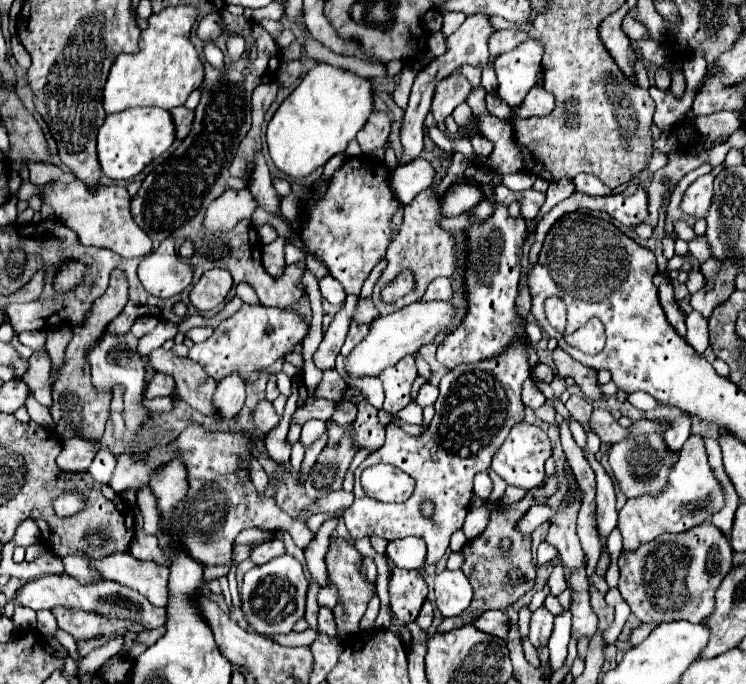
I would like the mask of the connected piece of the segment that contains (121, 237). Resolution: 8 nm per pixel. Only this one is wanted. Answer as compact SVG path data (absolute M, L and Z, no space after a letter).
M75 180L71 184L63 182L47 184L43 190L37 190L37 186L33 186L31 182L23 182L15 198L29 200L33 194L41 194L43 200L53 206L57 218L73 232L77 232L79 242L85 246L107 248L123 258L141 258L151 252L151 239L135 224L129 212L131 196L125 190L125 186L99 186L97 192L91 194L81 180Z

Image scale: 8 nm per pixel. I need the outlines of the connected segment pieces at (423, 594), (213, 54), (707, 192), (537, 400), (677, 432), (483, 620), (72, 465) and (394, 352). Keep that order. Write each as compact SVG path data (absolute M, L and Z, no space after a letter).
M395 568L389 580L393 626L405 626L413 622L427 598L427 584L417 570Z
M205 42L203 52L205 52L205 60L207 60L211 66L223 68L223 52L217 48L215 42Z
M705 174L697 178L685 192L681 210L695 216L695 218L707 218L707 208L713 198L713 174Z
M529 376L527 382L523 384L523 404L525 404L527 408L531 408L531 410L537 410L539 406L543 406L543 402L545 402L545 396L543 396L541 390L537 388L535 380Z
M681 414L677 420L673 420L669 424L669 428L665 430L665 444L669 446L671 452L679 452L681 446L685 444L685 440L691 436L691 422L693 418L689 414Z
M487 610L481 616L477 616L471 624L481 632L487 632L487 634L499 636L499 638L505 638L507 632L509 632L507 618L505 618L505 614L501 610Z
M73 436L65 440L57 464L63 470L87 470L99 450L101 450L101 440L87 440L81 436Z
M413 302L393 314L387 316L375 316L369 324L369 334L351 350L351 354L345 358L345 372L351 378L363 378L363 376L379 376L385 368L397 364L401 358L417 352L423 344L433 342L439 332L445 332L445 328L453 320L453 306L449 302Z

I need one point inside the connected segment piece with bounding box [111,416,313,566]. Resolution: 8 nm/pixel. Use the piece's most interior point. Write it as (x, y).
(217, 506)

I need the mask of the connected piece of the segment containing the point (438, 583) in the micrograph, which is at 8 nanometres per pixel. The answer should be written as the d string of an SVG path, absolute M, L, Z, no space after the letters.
M443 570L435 576L435 606L445 618L459 616L471 598L473 588L461 570Z

